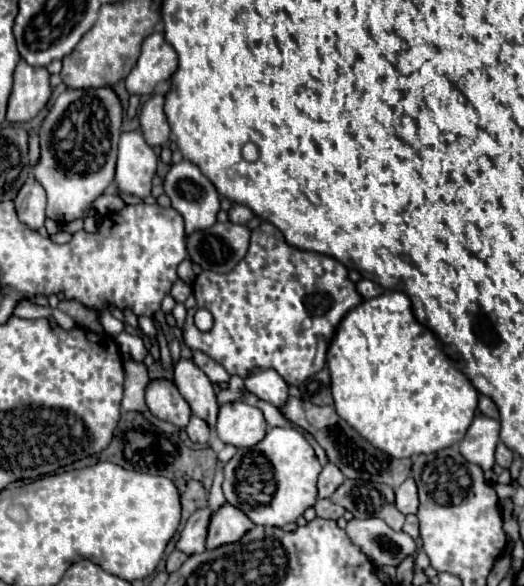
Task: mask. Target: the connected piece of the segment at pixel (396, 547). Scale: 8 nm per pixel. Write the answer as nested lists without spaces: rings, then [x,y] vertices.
[[[352,519],[346,527],[348,537],[354,545],[358,545],[368,559],[376,567],[384,565],[398,565],[404,557],[412,555],[416,543],[404,531],[390,529],[382,519]]]

